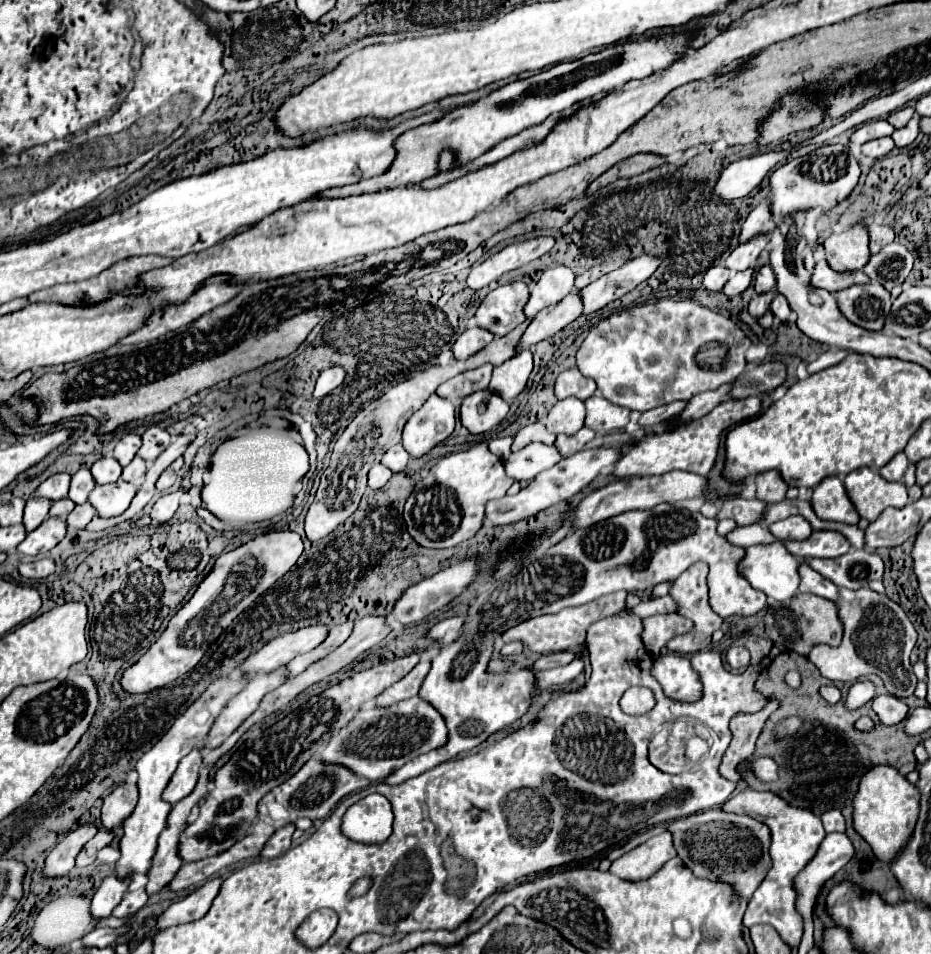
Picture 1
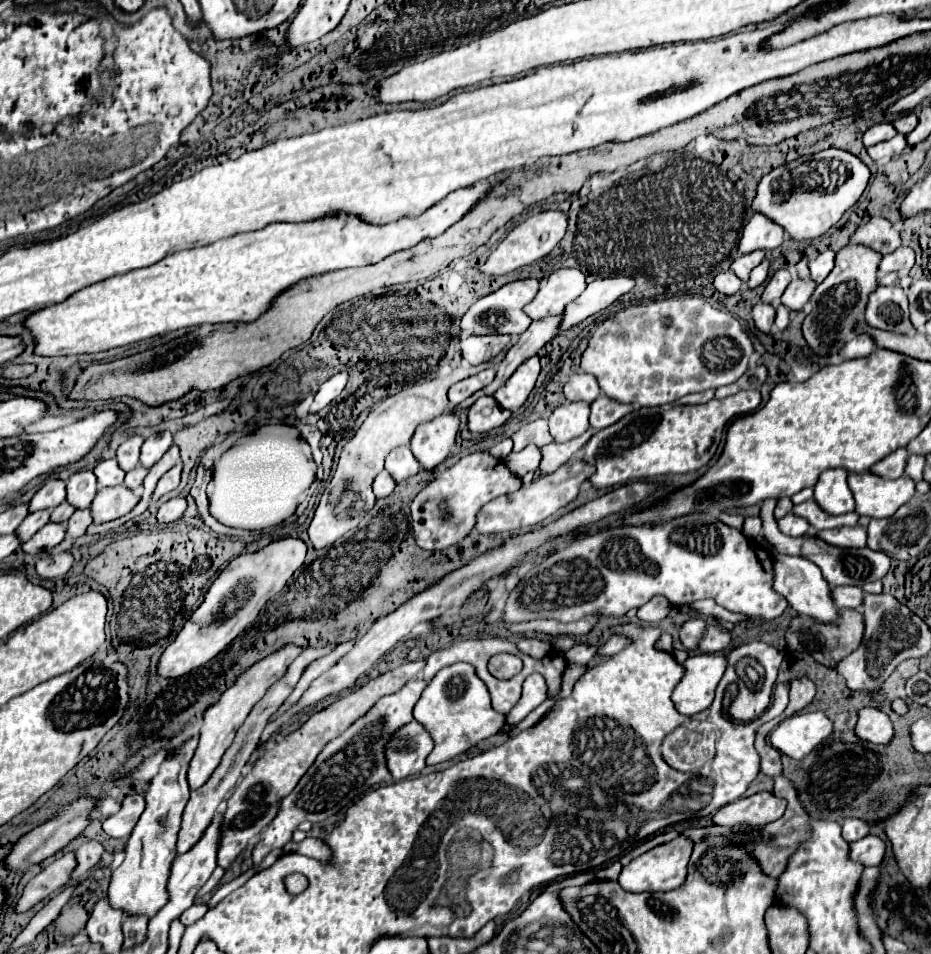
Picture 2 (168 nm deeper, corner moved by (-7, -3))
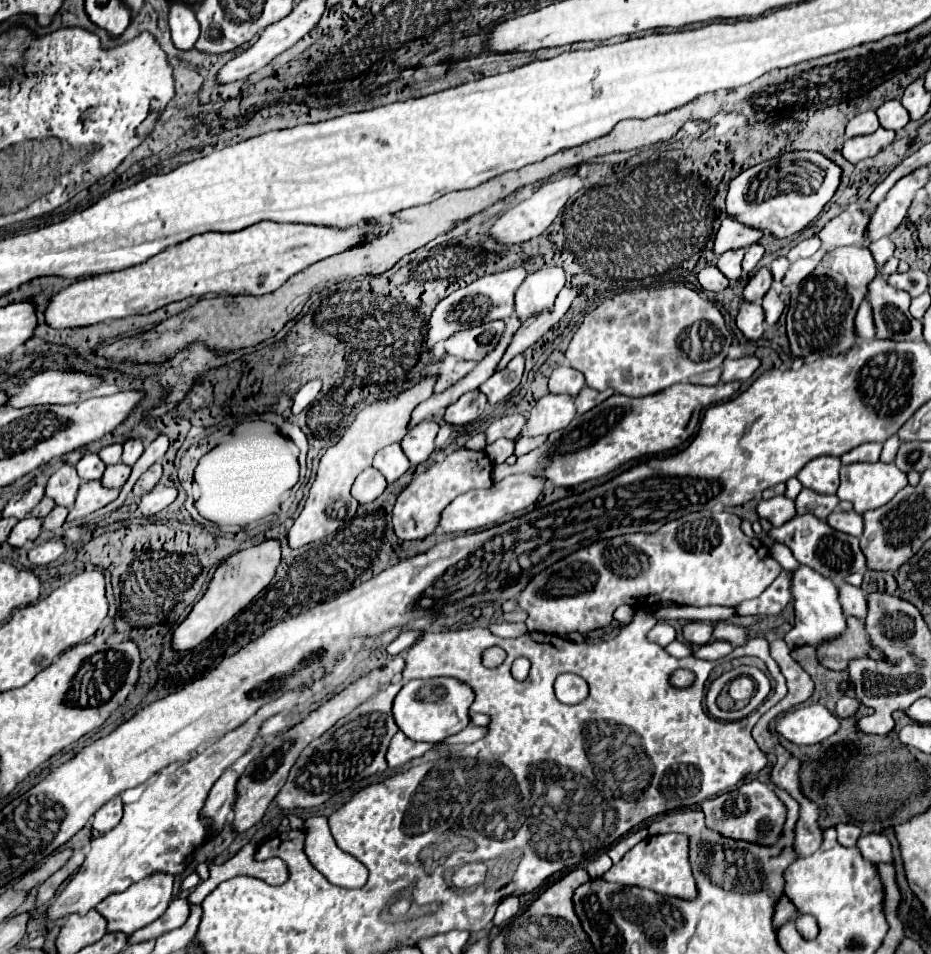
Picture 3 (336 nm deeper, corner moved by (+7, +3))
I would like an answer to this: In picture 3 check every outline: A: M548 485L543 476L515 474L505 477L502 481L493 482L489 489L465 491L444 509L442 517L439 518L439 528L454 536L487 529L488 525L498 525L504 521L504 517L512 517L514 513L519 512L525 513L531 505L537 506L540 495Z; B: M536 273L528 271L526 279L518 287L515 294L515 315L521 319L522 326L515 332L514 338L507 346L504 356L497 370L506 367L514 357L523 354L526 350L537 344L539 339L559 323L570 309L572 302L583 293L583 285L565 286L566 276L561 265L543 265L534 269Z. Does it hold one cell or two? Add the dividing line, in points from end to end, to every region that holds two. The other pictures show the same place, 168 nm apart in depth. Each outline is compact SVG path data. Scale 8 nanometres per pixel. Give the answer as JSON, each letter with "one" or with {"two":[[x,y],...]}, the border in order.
{"A":"one","B":{"two":[[564,285],[548,309],[532,314],[523,322]]}}

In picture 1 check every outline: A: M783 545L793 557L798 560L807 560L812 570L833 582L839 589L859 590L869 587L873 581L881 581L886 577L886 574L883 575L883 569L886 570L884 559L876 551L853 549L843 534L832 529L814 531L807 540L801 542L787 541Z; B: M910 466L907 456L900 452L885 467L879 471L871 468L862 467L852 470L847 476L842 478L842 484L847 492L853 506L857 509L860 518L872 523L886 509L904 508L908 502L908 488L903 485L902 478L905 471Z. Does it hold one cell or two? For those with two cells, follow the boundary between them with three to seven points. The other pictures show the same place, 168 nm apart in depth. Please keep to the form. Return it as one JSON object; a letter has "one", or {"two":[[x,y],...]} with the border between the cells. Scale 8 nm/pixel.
{"A":{"two":[[851,547],[847,553],[838,557],[817,557],[807,560]]},"B":{"two":[[877,472],[889,481],[901,481]]}}

